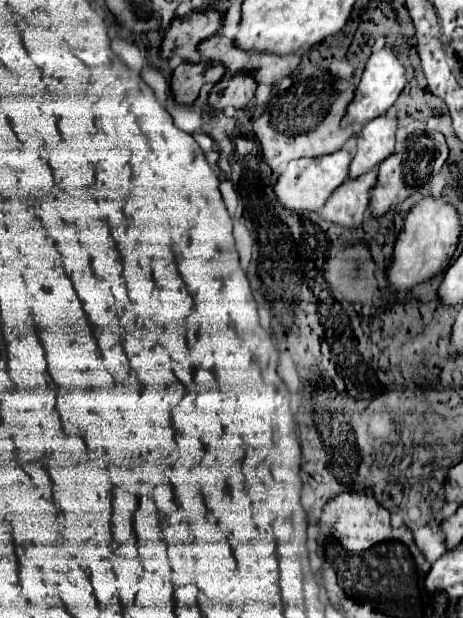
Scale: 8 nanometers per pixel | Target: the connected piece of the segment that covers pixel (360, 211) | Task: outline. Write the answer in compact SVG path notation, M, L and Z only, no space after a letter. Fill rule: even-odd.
M373 167L371 171L363 173L361 177L347 179L325 203L321 215L333 223L341 223L345 227L359 227L365 215L365 209L369 205L371 189L377 183L377 171L379 167Z

